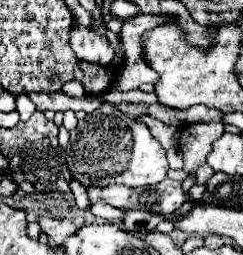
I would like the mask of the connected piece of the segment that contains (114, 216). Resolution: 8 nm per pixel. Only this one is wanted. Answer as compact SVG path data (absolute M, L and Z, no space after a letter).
M104 201L92 203L92 205L90 205L90 211L92 211L92 215L102 217L102 219L108 219L108 221L120 223L120 219L122 219L122 211L116 209L116 207L112 207L112 205L108 205L108 203L104 203Z

